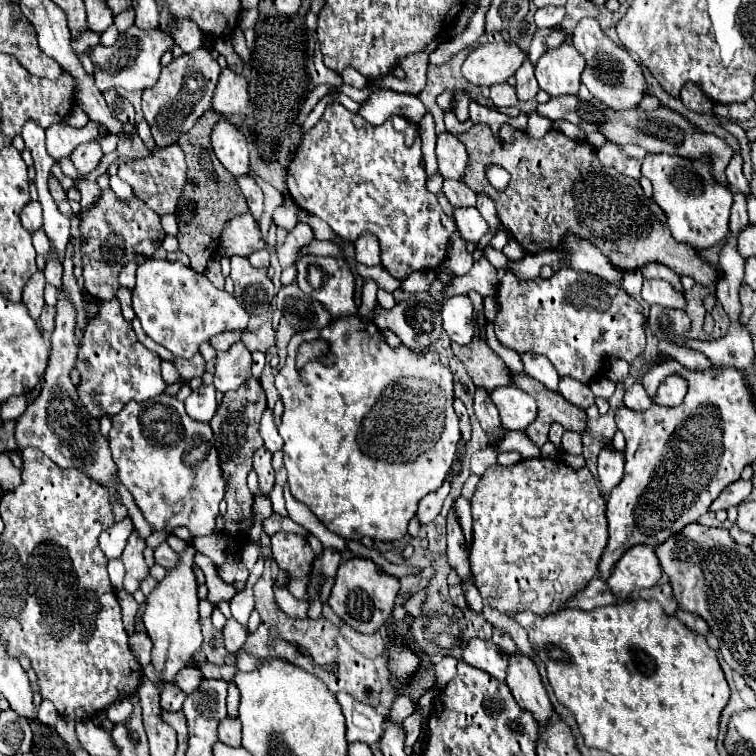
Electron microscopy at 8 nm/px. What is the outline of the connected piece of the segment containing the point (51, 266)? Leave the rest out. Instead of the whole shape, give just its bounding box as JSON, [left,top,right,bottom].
[45,256,61,292]

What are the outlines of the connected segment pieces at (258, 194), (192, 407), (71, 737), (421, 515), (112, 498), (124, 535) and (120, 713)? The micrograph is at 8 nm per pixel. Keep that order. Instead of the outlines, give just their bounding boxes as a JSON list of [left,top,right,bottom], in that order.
[[237,176,263,220],[185,384,217,422],[57,718,81,750],[417,482,451,526],[16,290,121,502],[99,516,133,560],[107,698,133,724]]

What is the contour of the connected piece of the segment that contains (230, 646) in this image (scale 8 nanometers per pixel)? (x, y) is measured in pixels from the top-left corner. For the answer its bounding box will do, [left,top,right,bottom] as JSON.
[221,618,247,653]

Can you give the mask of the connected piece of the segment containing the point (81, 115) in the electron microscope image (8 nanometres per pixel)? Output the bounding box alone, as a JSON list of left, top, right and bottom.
[65,106,89,128]

